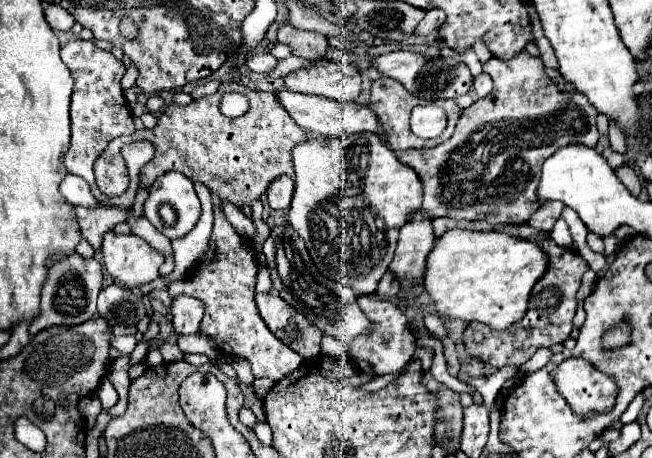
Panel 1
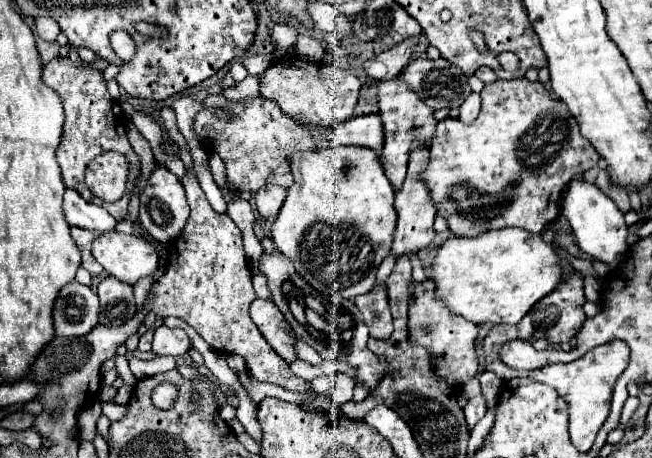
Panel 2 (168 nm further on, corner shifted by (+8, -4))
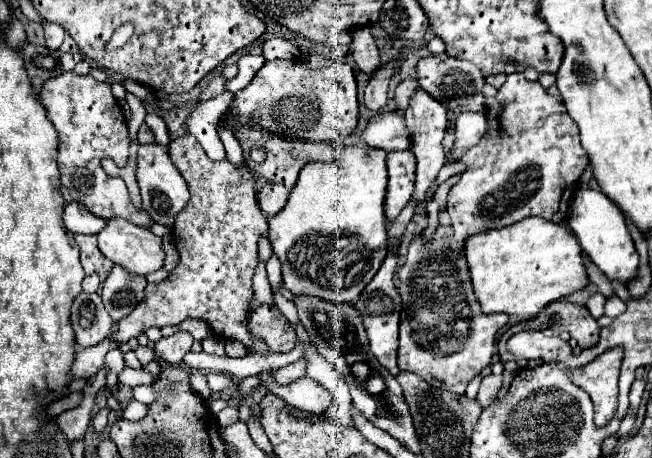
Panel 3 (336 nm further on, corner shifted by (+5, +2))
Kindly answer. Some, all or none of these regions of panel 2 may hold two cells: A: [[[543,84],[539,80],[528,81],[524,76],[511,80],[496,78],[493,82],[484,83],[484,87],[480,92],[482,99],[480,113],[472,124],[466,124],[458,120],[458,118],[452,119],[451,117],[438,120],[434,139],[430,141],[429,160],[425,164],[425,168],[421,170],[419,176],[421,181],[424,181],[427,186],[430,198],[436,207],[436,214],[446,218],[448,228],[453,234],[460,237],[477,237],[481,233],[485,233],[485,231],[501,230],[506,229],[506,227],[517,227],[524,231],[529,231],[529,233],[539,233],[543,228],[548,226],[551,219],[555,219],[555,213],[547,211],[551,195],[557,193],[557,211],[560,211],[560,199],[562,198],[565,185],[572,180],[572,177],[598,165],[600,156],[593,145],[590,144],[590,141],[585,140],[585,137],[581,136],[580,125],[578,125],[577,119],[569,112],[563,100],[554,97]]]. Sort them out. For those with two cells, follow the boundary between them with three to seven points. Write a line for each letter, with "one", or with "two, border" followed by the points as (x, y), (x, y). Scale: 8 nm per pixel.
A: one

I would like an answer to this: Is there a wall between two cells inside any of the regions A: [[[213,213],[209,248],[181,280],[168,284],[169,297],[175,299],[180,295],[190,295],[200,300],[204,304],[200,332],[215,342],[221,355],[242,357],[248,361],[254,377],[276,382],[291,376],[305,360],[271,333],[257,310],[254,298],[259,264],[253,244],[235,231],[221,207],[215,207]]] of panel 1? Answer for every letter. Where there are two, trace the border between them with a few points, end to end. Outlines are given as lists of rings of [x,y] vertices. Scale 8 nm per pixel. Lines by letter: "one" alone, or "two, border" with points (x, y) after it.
A: one

